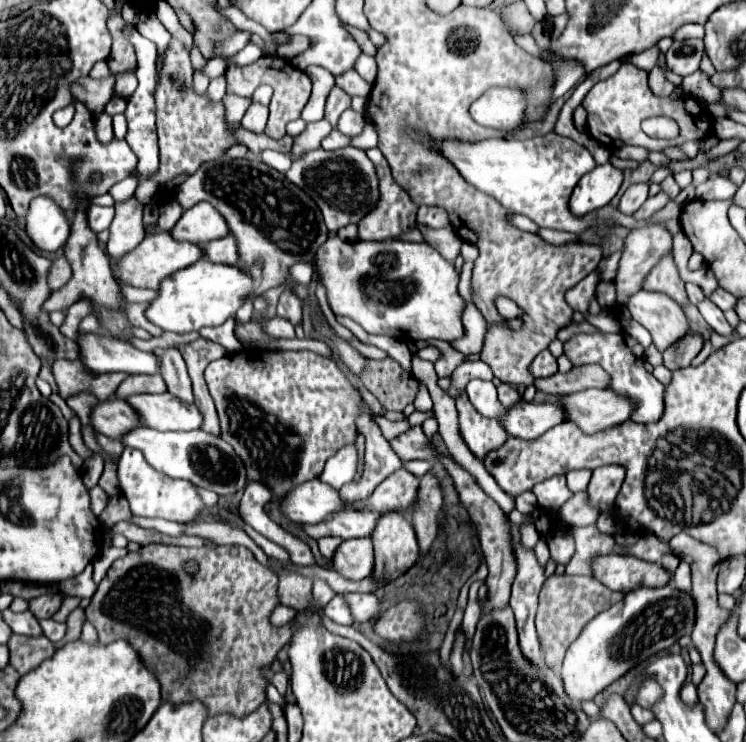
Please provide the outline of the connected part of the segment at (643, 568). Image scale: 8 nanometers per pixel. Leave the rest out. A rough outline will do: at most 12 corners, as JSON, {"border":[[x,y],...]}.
{"border":[[634,555],[596,559],[596,575],[612,591],[660,587],[672,575]]}

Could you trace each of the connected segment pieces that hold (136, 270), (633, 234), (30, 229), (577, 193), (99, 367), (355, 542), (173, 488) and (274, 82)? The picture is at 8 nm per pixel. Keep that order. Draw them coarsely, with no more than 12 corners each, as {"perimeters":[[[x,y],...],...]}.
{"perimeters":[[[170,233],[146,235],[118,261],[128,285],[158,291],[160,283],[204,251]],[[630,231],[616,277],[618,305],[642,289],[672,235]],[[38,195],[26,233],[42,251],[58,251],[70,221],[54,199]],[[612,163],[586,173],[572,191],[570,213],[584,217],[610,203],[622,185]],[[78,333],[82,363],[94,373],[156,375],[154,353]],[[370,537],[348,539],[334,553],[340,575],[374,573]],[[126,447],[118,483],[132,515],[190,523],[206,509]],[[280,57],[228,67],[228,93],[274,89],[266,131],[274,139],[300,117],[310,77]]]}

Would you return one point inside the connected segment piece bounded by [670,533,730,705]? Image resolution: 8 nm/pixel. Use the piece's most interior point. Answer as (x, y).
(705, 561)

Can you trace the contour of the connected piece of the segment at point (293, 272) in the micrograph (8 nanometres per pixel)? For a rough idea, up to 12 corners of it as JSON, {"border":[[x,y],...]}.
{"border":[[304,261],[290,269],[293,281],[308,286],[313,279],[314,267]]}

